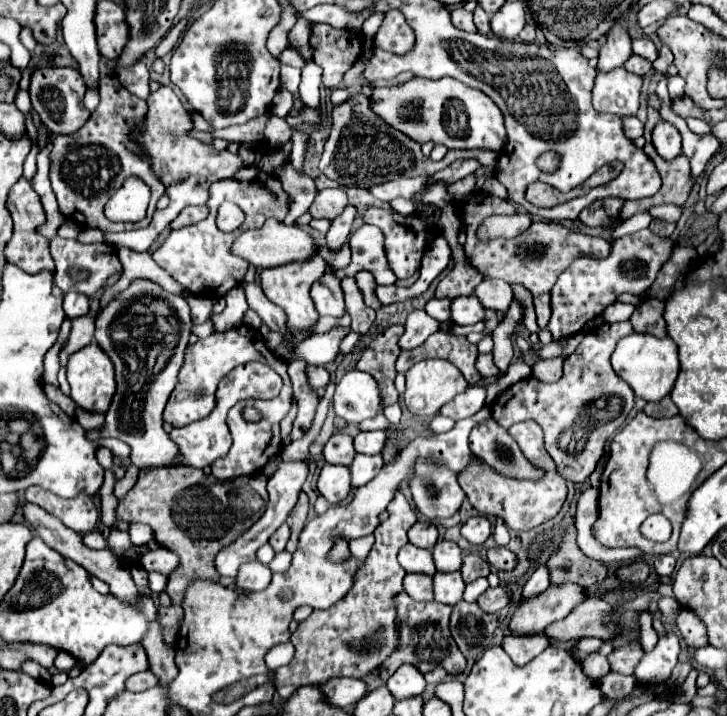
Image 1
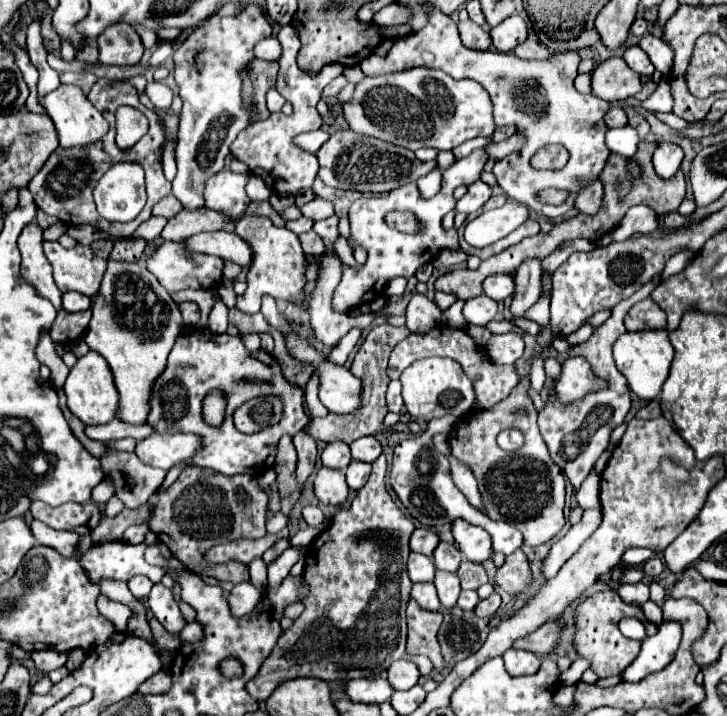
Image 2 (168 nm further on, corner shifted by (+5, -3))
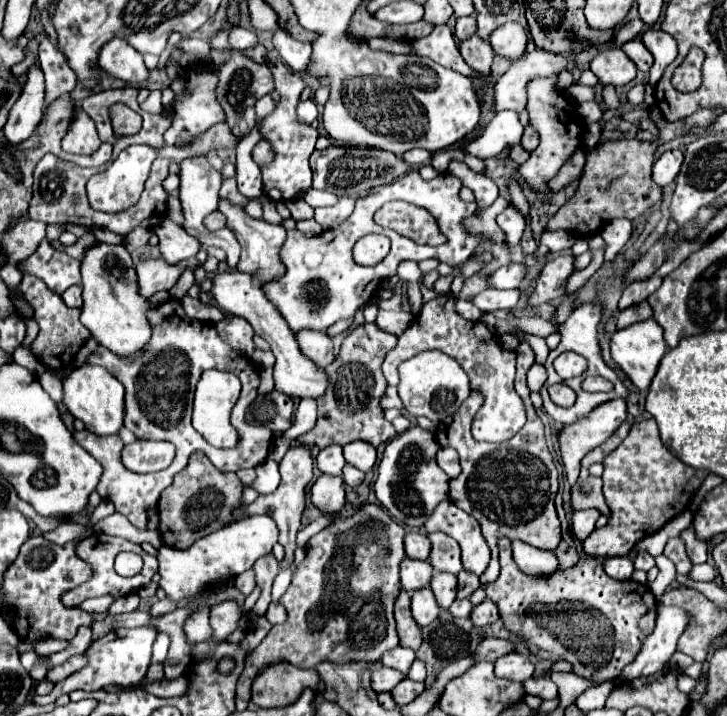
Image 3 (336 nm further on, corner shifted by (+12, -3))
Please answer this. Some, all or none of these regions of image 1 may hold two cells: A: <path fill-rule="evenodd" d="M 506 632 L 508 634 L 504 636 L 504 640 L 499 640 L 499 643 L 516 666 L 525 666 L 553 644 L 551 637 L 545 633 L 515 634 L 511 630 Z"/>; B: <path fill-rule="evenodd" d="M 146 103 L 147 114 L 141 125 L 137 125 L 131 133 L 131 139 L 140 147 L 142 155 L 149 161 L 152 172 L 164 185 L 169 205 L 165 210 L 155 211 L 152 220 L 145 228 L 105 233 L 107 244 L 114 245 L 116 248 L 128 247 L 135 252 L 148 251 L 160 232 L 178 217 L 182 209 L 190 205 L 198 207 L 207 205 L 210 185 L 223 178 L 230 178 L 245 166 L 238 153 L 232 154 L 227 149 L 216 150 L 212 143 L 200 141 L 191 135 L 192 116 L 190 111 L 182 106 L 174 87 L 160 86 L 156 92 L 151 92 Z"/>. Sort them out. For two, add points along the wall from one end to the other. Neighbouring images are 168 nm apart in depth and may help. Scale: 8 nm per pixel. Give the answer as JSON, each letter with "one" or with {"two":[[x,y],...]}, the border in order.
{"A":"one","B":"one"}

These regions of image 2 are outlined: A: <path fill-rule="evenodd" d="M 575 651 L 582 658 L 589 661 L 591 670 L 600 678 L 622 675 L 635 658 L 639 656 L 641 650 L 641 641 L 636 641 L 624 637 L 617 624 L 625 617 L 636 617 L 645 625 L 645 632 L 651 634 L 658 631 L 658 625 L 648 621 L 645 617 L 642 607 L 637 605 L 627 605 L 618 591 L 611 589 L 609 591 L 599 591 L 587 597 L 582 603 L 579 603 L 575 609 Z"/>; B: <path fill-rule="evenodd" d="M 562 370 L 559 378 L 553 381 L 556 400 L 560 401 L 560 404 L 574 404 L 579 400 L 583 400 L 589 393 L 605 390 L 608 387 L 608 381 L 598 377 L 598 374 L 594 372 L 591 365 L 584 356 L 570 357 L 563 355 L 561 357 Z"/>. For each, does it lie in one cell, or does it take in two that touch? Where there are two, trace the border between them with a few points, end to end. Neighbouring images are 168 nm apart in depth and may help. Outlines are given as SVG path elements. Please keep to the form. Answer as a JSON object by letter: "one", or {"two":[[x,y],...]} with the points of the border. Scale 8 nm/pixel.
{"A":"one","B":"one"}

